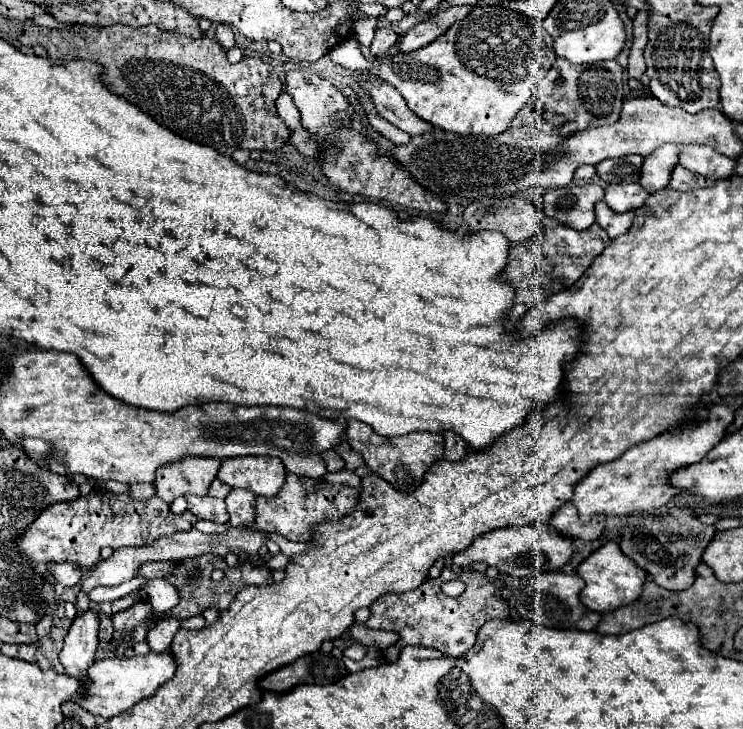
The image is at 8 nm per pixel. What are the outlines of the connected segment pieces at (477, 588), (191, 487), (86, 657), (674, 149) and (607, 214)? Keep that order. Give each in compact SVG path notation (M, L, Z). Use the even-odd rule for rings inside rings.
M443 569L437 579L425 579L417 589L409 593L389 593L381 595L369 611L367 627L369 629L383 629L399 633L399 641L383 651L385 661L395 661L403 647L417 645L417 647L433 647L439 649L447 657L461 657L465 655L477 639L477 631L489 619L509 619L510 610L507 601L501 597L503 579L489 579L485 573L477 571L461 571L453 573L451 569ZM459 579L465 583L465 593L461 597L449 597L441 591L443 581Z
M185 457L177 463L161 465L155 477L157 497L171 503L179 495L207 495L219 465L221 459L213 457Z
M87 609L73 619L73 625L63 639L63 649L59 651L59 661L69 675L77 679L85 677L87 667L95 661L97 631L99 613Z
M661 145L653 155L649 155L641 167L641 187L647 193L655 193L665 189L671 179L673 167L679 163L679 147L677 145Z
M605 201L597 203L595 207L595 215L597 215L597 223L607 231L607 235L611 239L623 235L629 231L629 227L633 225L633 213L625 213L625 215L617 215Z

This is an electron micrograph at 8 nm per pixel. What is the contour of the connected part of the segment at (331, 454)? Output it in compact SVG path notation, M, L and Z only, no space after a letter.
M333 449L327 451L327 453L323 453L323 459L327 461L327 469L329 471L337 471L337 469L343 469L345 467L345 461Z

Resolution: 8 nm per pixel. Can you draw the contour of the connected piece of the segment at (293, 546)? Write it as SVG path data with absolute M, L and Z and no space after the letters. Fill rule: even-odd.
M269 533L269 538L275 541L279 545L280 550L289 558L293 555L305 553L311 547L310 542L292 542L277 533Z

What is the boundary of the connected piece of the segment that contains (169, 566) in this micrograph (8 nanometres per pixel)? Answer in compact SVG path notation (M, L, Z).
M153 561L153 563L141 565L139 575L147 579L155 579L155 577L167 577L173 571L175 571L175 561Z

